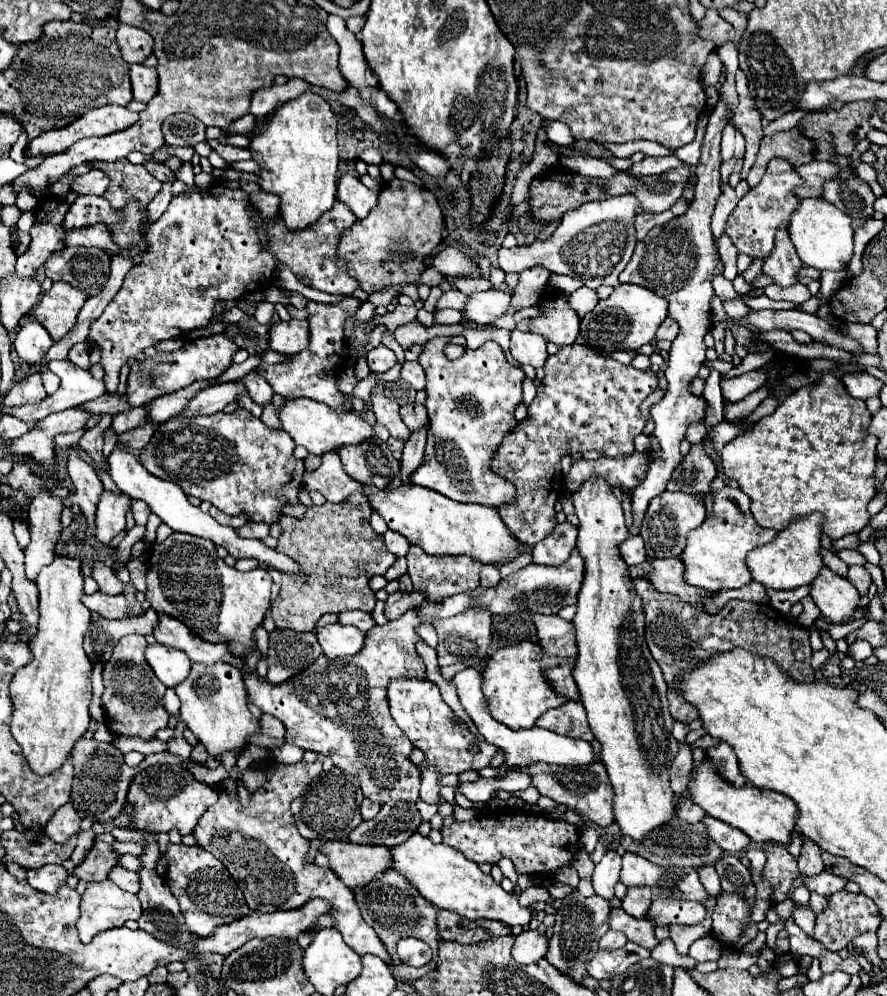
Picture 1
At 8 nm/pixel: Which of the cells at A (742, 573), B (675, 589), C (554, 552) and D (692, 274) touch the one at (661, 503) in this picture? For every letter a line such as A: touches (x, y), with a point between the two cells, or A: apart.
A: touches (688, 533)
B: touches (664, 557)
C: apart
D: touches (646, 510)

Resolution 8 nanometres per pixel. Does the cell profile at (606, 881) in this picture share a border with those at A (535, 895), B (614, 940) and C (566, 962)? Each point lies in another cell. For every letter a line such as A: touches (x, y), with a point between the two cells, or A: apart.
A: apart
B: apart
C: touches (602, 898)

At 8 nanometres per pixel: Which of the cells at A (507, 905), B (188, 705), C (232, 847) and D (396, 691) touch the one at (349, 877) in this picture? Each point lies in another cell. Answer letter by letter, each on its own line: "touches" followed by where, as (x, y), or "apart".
A: touches (392, 858)
B: apart
C: touches (340, 879)
D: apart

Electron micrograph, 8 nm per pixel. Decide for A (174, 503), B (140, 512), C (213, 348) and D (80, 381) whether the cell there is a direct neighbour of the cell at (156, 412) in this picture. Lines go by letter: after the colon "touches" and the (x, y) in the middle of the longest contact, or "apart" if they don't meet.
A: apart
B: apart
C: touches (183, 387)
D: apart

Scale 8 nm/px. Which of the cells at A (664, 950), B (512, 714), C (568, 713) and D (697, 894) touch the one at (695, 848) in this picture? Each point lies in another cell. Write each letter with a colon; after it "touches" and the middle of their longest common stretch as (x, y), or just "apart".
A: apart
B: apart
C: apart
D: touches (690, 869)

